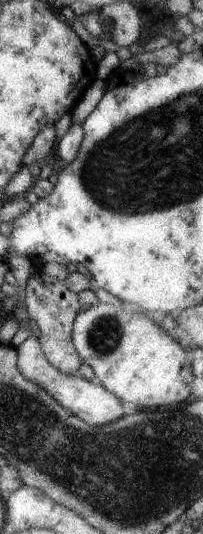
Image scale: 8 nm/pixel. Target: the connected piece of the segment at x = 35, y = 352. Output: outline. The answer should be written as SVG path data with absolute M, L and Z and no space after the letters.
M31 333L22 343L20 343L16 349L16 366L19 373L31 383L37 384L42 387L50 396L54 399L61 407L70 411L75 417L78 417L82 422L87 425L96 426L105 425L106 423L112 422L114 419L121 417L123 415L123 409L121 408L121 401L119 402L118 397L115 397L110 391L107 391L101 384L97 383L95 380L87 380L78 374L64 374L59 370L56 370L45 357L43 351L41 351L41 346L39 340L37 339L35 333Z

